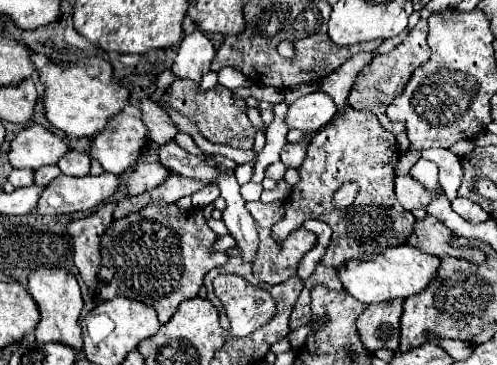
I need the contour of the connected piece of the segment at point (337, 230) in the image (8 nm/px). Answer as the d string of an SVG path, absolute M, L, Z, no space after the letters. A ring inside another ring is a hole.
M344 105L342 111L334 115L334 121L322 131L314 133L308 143L308 155L300 165L300 181L292 187L290 197L286 199L286 215L274 227L274 237L282 239L282 227L296 227L296 221L320 219L332 227L332 239L326 249L326 255L316 265L314 273L304 281L304 289L294 305L290 315L290 329L308 325L310 321L310 289L322 283L326 289L340 289L336 277L336 267L344 261L350 261L364 253L380 253L386 247L402 245L412 233L414 217L398 205L394 199L394 163L398 161L396 139L386 131L374 113L356 111L350 105ZM356 181L360 185L358 197L352 207L346 211L336 211L332 207L332 193L344 183Z

